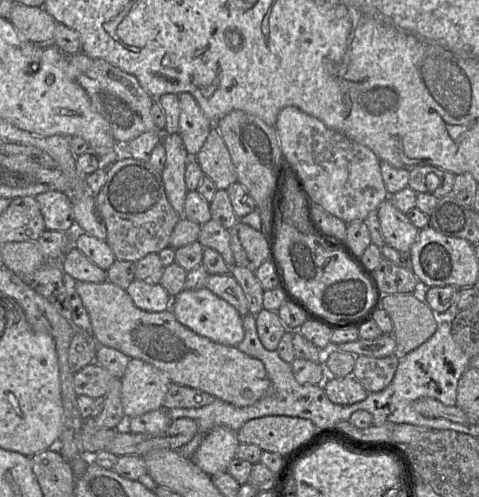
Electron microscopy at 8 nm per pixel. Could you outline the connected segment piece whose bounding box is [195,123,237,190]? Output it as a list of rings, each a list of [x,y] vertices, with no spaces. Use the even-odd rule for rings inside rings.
[[[214,123],[195,159],[203,174],[213,181],[217,190],[226,190],[237,181],[237,173],[231,156]]]

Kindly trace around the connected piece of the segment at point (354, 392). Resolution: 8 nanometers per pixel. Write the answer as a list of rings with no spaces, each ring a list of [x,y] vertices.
[[[327,376],[322,383],[322,387],[330,401],[342,406],[349,406],[363,401],[369,394],[353,376]]]

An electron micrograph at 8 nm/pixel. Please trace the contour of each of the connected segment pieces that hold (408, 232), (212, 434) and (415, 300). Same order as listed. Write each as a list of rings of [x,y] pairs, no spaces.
[[[387,198],[376,210],[385,243],[401,252],[409,252],[419,229]]]
[[[217,426],[203,435],[191,459],[202,471],[214,476],[228,470],[230,462],[237,458],[239,444],[236,432],[226,426]]]
[[[421,293],[383,295],[381,306],[393,323],[397,353],[405,355],[426,342],[438,327],[439,316]]]

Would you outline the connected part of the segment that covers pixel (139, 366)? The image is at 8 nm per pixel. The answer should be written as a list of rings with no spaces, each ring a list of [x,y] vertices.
[[[132,358],[121,384],[122,406],[129,419],[161,409],[172,381],[153,365]]]

